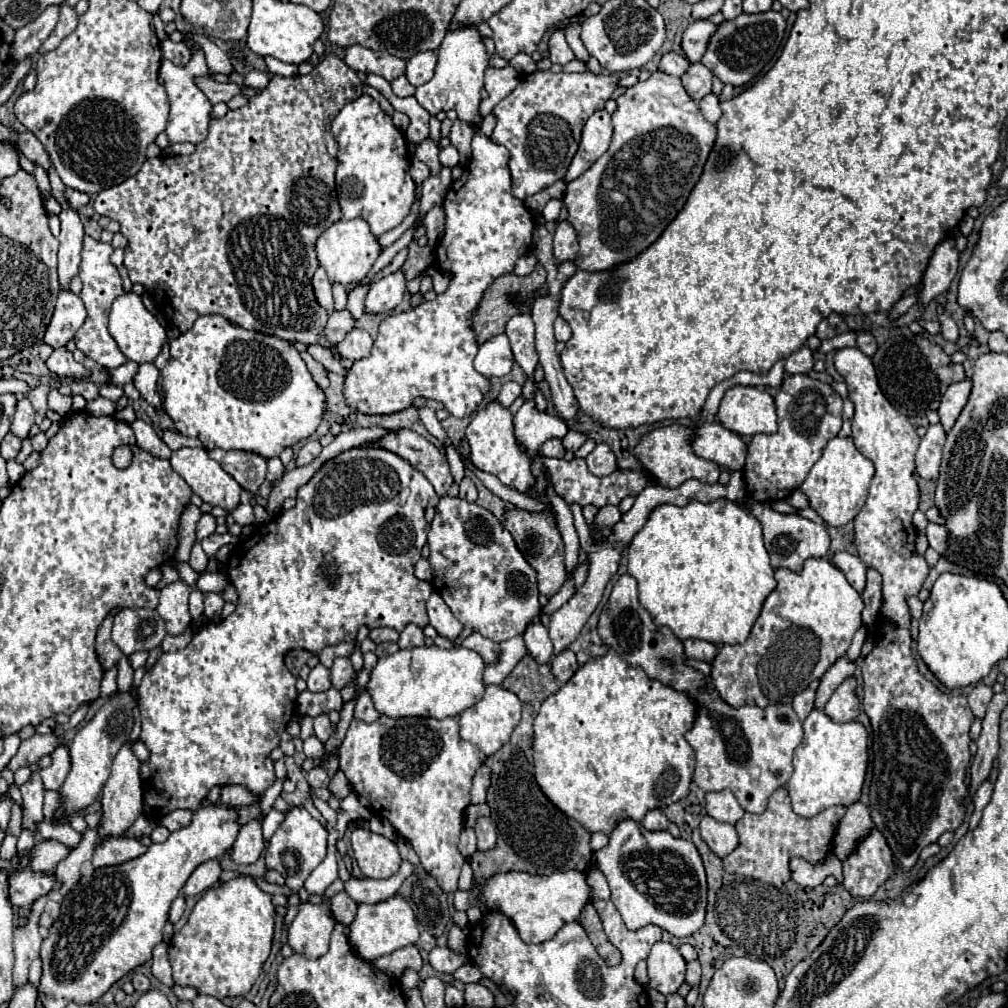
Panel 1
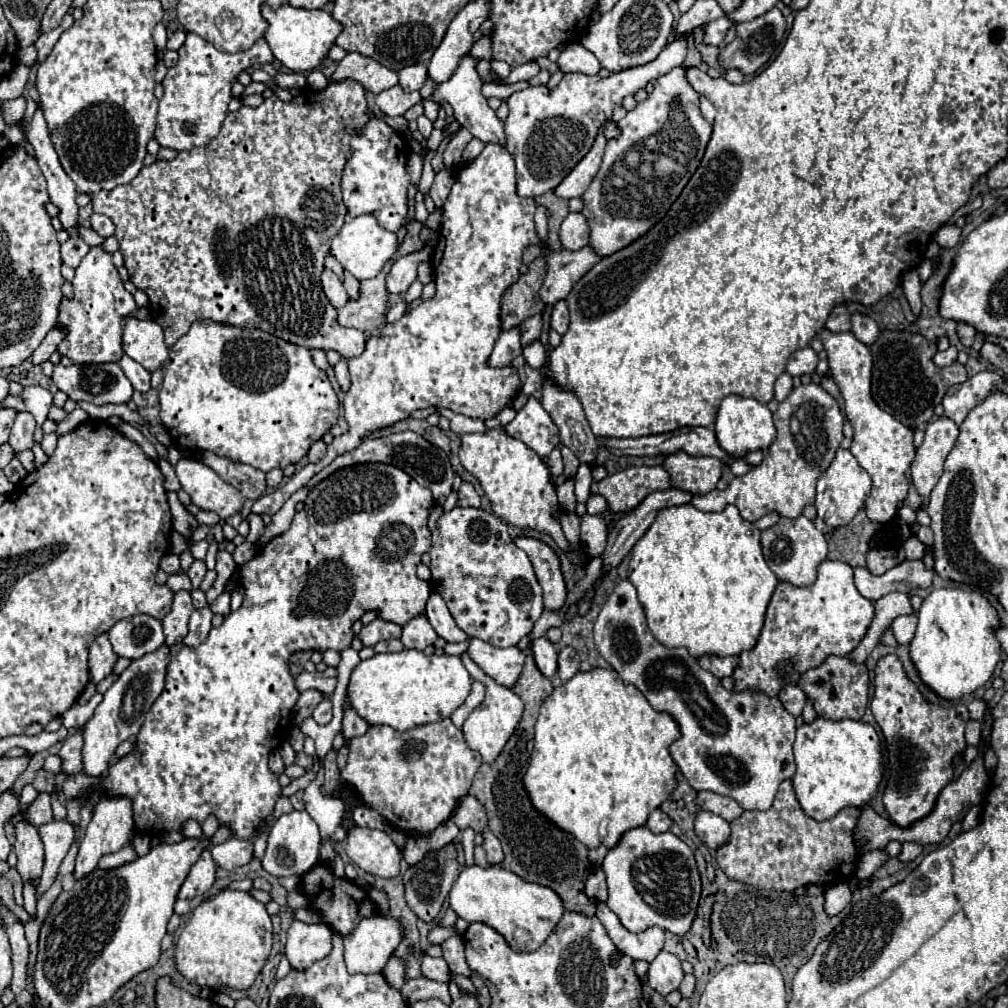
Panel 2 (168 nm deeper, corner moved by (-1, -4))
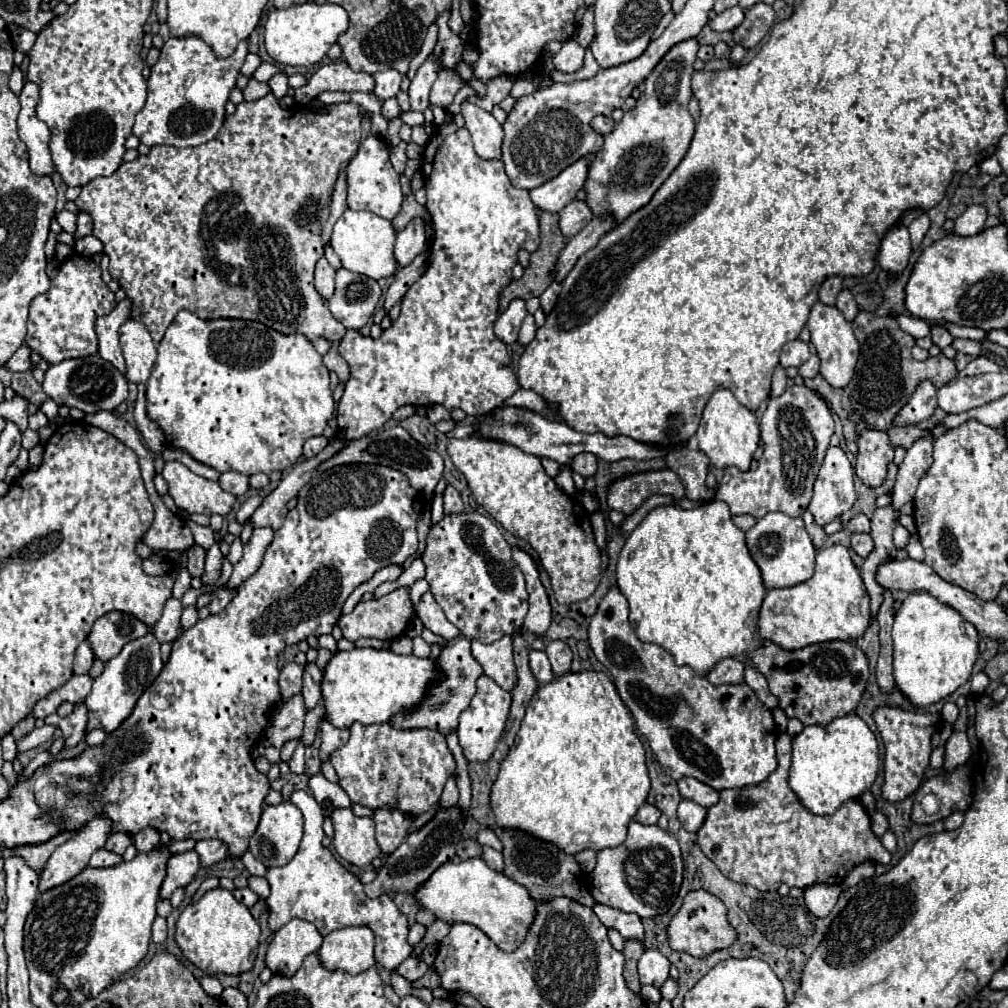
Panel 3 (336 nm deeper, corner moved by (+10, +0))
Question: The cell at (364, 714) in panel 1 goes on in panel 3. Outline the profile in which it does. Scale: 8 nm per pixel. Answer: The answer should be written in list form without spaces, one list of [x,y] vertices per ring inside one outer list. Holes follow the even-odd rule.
[[[323,720],[321,722],[321,748],[319,748],[319,758],[321,764],[331,758],[331,752],[341,748],[349,740],[349,730],[347,728],[335,728],[331,722]]]

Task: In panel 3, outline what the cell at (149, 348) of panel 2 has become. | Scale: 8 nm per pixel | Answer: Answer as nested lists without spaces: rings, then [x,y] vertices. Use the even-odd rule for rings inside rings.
[[[127,320],[119,330],[125,356],[125,378],[133,384],[145,384],[157,360],[157,348],[149,330],[139,320]]]

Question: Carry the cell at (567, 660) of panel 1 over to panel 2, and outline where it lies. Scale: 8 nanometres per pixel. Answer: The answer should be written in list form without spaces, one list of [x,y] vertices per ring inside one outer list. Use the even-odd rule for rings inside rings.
[[[566,646],[558,654],[558,676],[562,682],[568,682],[580,668],[580,656],[572,646]]]

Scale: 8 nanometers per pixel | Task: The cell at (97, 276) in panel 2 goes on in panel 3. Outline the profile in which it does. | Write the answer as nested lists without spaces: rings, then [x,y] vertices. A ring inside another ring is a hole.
[[[75,254],[67,262],[59,266],[57,276],[51,278],[51,288],[45,294],[39,294],[29,304],[29,322],[27,322],[27,338],[25,346],[33,352],[39,352],[47,364],[59,364],[67,358],[85,358],[97,354],[97,334],[95,334],[95,318],[109,314],[115,308],[115,296],[101,280],[101,268],[91,258]]]

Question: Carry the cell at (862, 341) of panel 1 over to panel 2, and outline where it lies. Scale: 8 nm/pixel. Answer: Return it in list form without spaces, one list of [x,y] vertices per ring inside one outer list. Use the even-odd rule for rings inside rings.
[[[854,314],[852,316],[852,334],[866,346],[872,346],[878,338],[878,326],[872,318],[862,316],[862,314]]]

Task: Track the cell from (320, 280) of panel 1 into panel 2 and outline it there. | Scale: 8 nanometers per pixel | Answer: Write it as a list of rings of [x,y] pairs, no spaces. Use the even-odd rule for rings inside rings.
[[[324,270],[324,272],[322,272],[322,288],[324,288],[326,298],[330,300],[330,304],[332,304],[336,310],[342,308],[342,306],[348,302],[348,294],[346,294],[342,282],[336,278],[334,272],[330,272],[330,270]]]

